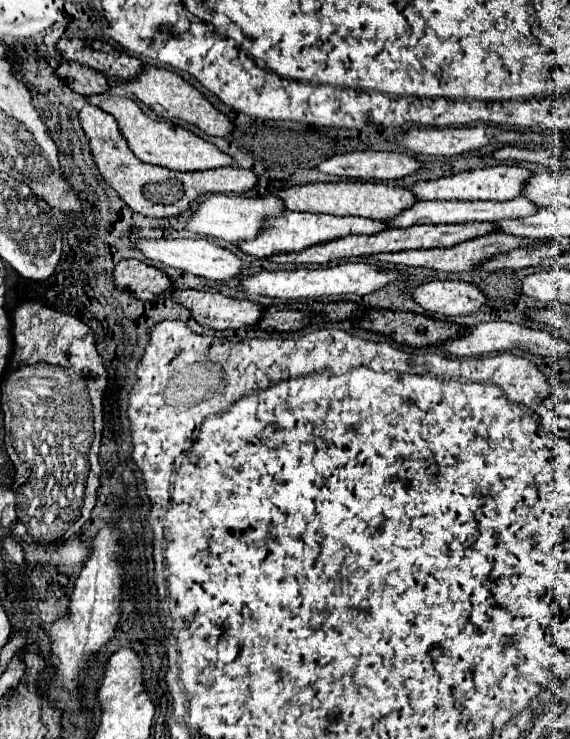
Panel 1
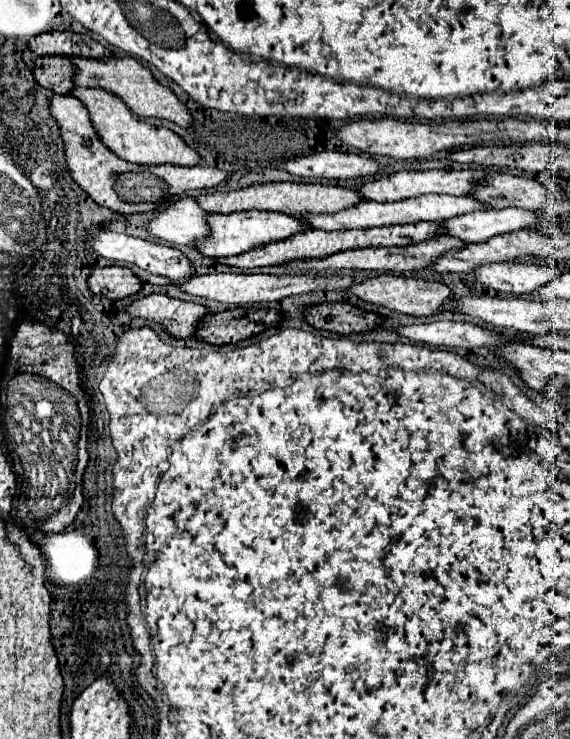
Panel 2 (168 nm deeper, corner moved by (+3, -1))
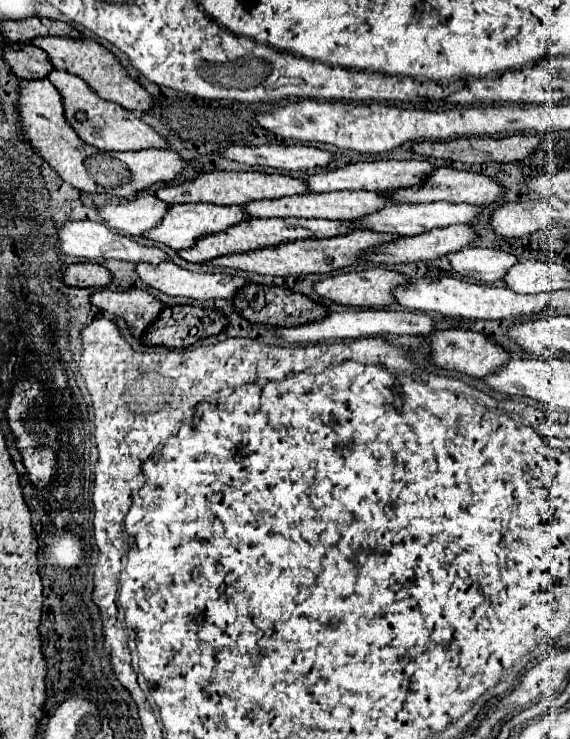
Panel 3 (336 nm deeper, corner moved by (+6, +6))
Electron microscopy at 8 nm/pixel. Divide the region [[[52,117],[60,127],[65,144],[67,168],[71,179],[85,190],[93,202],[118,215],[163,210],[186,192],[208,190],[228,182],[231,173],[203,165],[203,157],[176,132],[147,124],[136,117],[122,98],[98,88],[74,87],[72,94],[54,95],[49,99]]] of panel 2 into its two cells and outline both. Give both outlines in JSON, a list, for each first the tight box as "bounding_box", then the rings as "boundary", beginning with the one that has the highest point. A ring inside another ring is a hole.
[{"bounding_box":[72,87,203,167],"boundary":[[[74,87],[72,94],[82,101],[90,112],[90,120],[104,145],[120,158],[140,165],[173,164],[184,167],[203,165],[203,157],[199,152],[191,148],[176,132],[166,127],[147,124],[141,117],[136,117],[116,94],[98,88],[83,87]]]},{"bounding_box":[49,94,231,215],"boundary":[[[73,94],[54,95],[49,99],[52,117],[60,127],[65,144],[67,168],[71,179],[85,190],[93,202],[118,215],[163,210],[186,192],[208,190],[228,182],[231,173],[208,165],[191,167],[173,164],[140,165],[128,162],[104,145],[98,136],[90,112]]]}]

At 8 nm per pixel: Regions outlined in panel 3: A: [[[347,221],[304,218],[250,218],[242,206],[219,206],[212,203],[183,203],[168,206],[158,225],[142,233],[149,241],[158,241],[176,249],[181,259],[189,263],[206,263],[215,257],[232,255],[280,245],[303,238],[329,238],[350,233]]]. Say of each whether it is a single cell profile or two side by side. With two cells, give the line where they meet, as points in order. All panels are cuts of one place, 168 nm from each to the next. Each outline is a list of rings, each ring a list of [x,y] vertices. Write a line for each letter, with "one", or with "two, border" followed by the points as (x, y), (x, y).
A: two, border (250, 218), (235, 222), (219, 232), (206, 232), (191, 246), (182, 248), (178, 252)

